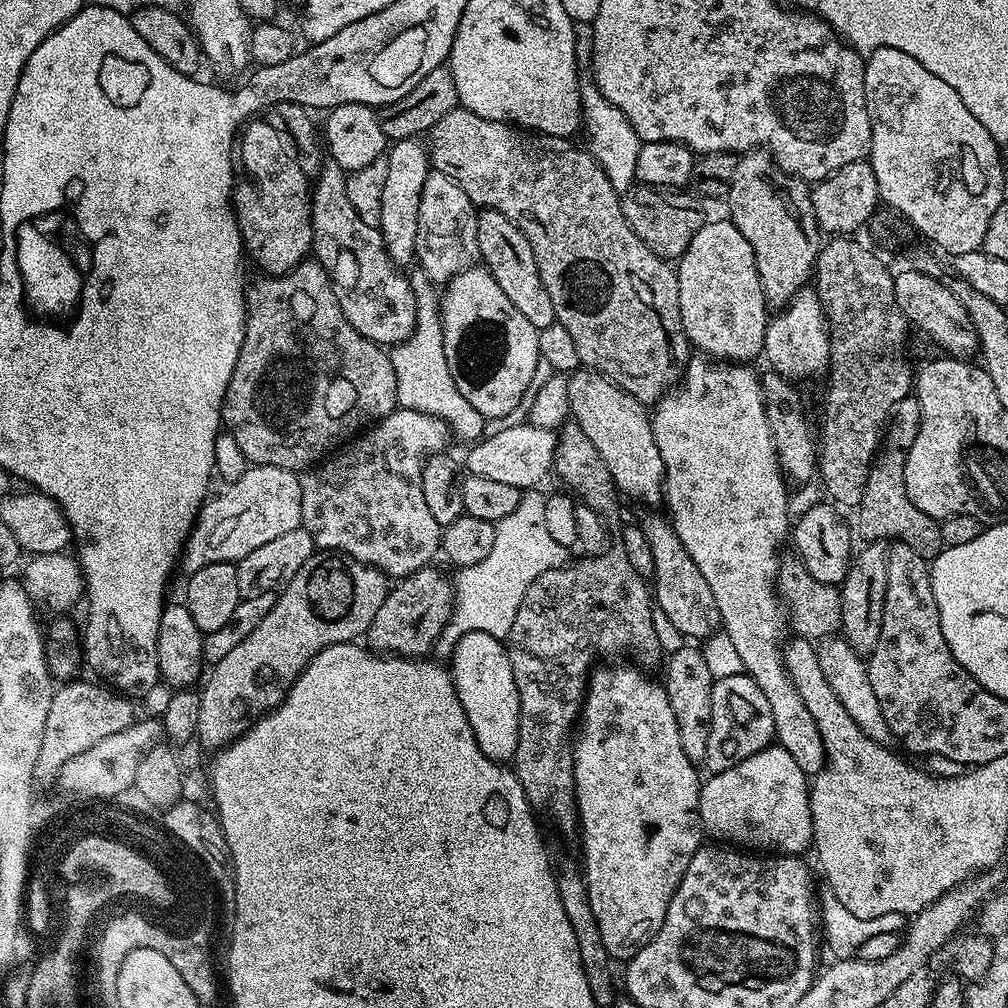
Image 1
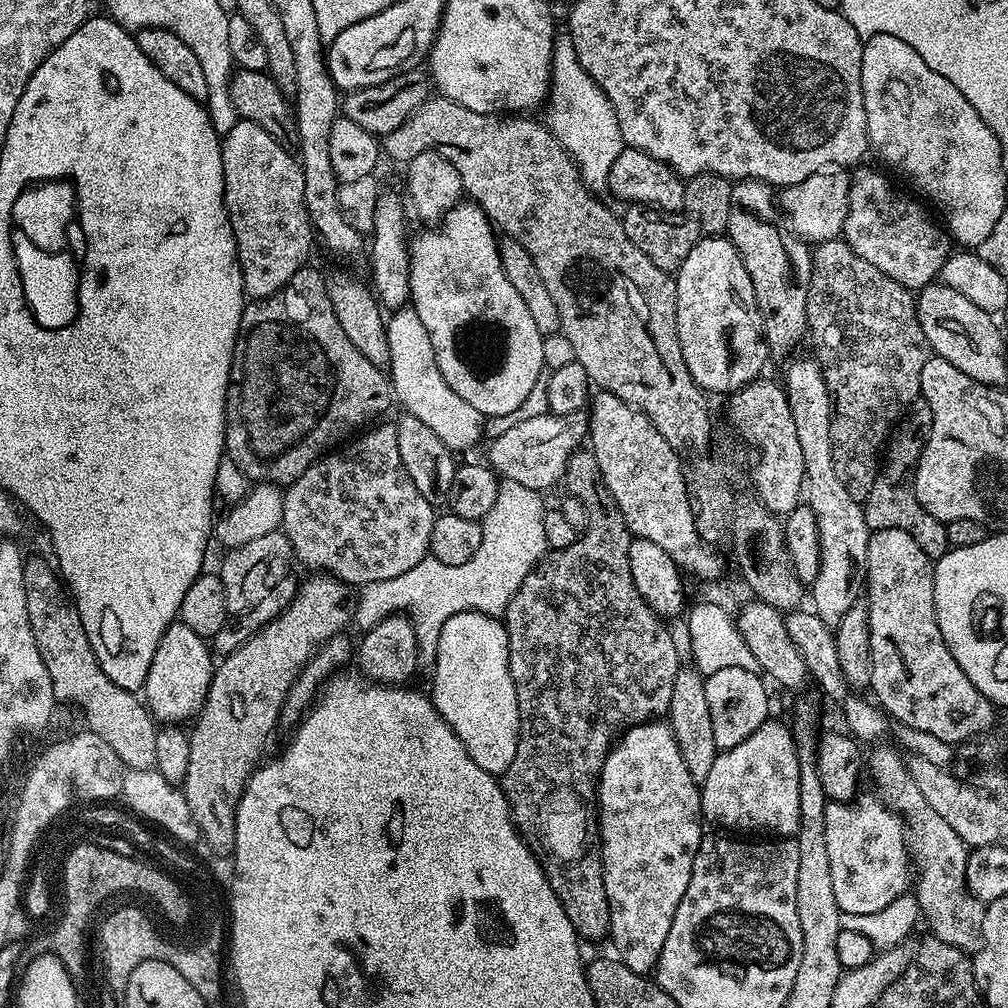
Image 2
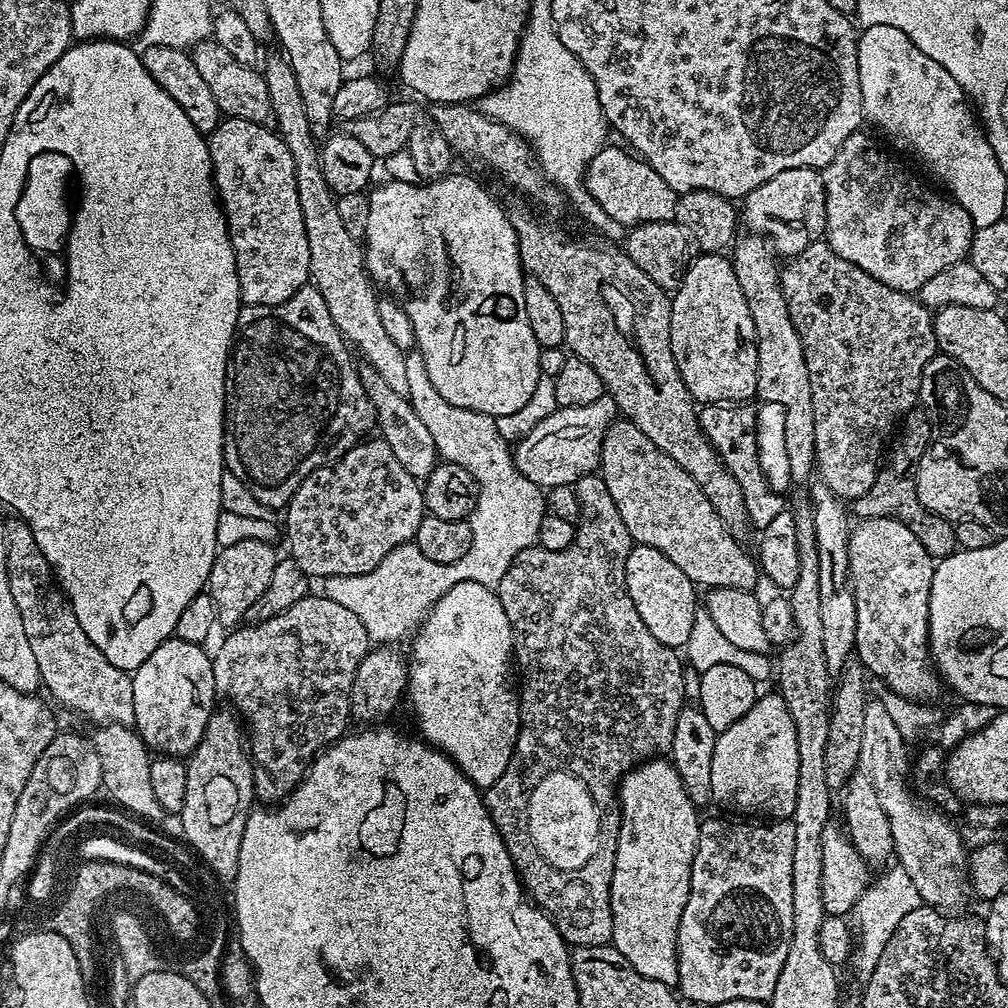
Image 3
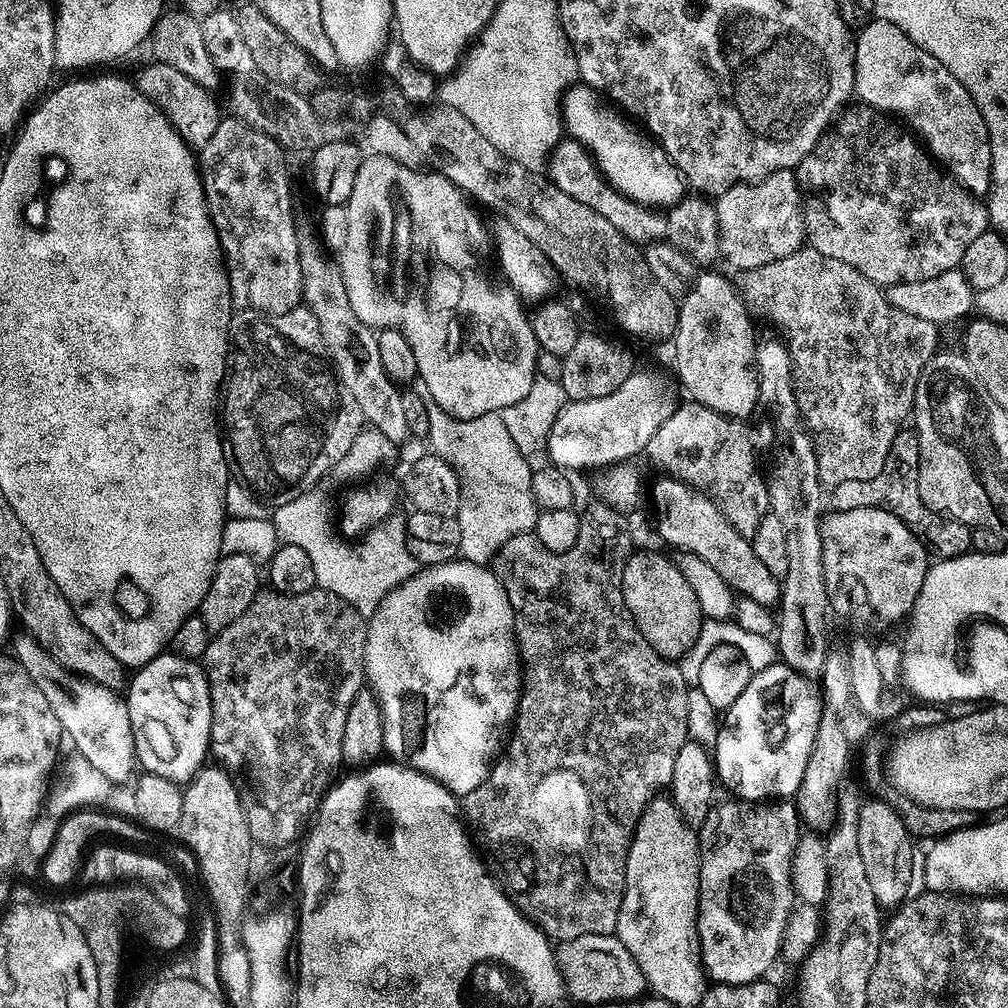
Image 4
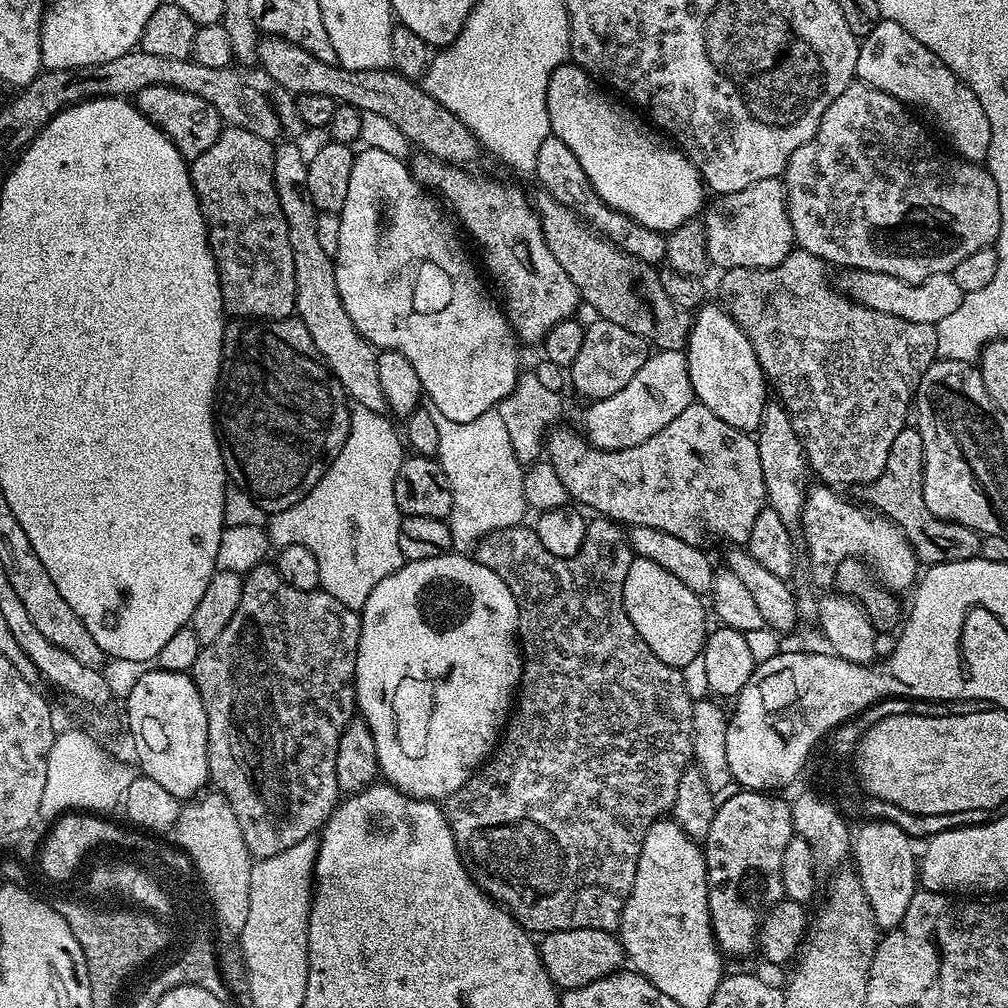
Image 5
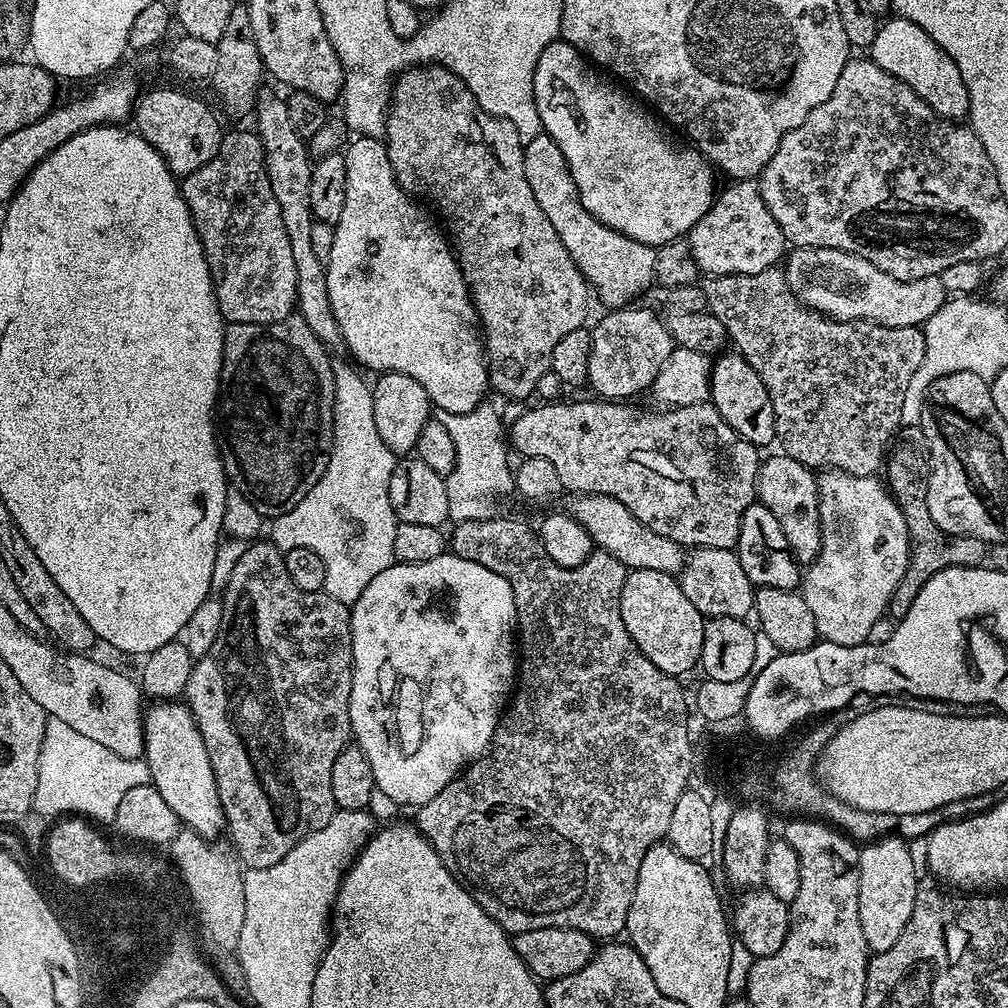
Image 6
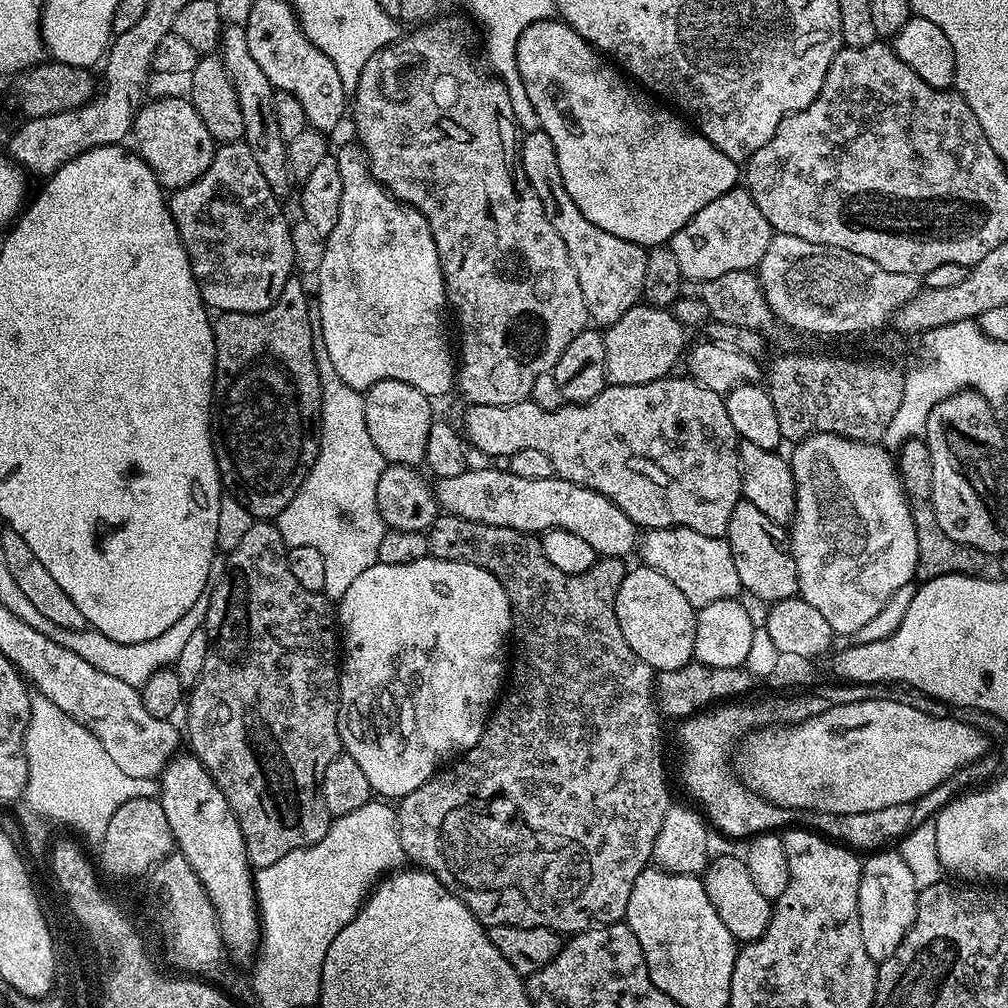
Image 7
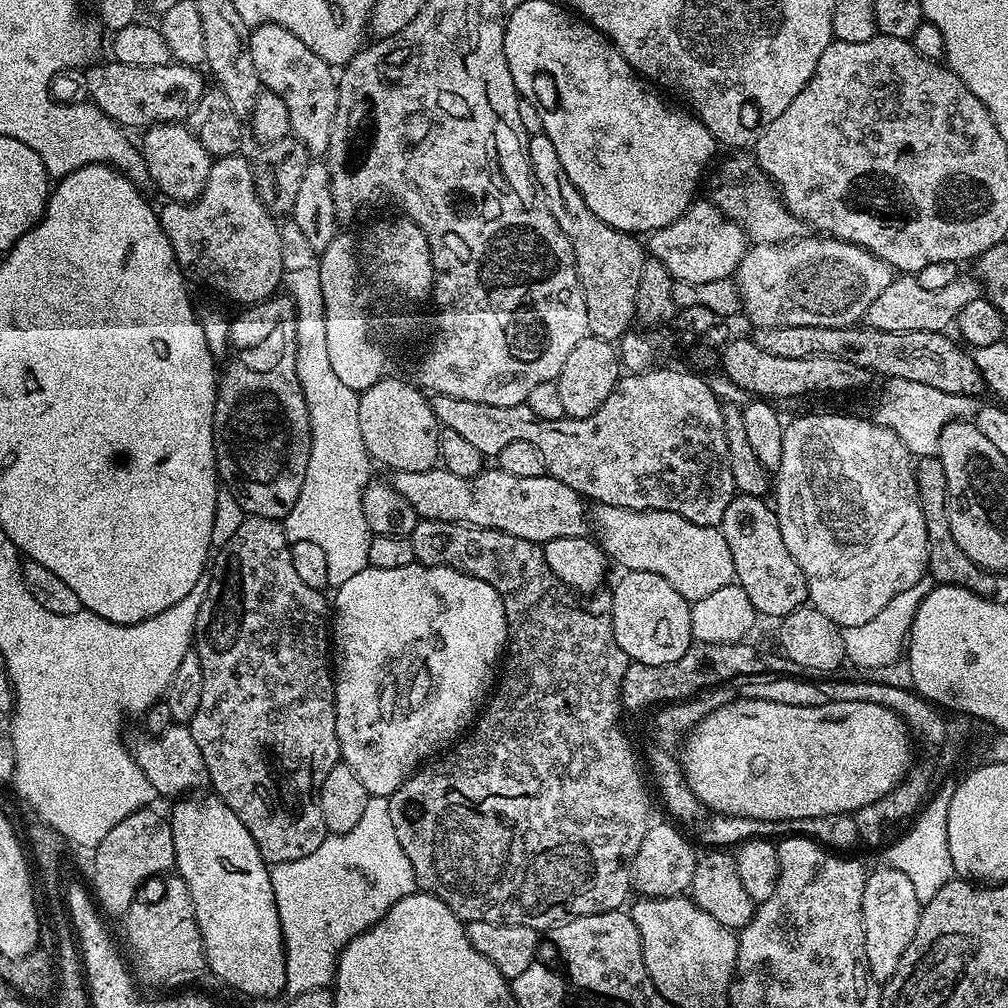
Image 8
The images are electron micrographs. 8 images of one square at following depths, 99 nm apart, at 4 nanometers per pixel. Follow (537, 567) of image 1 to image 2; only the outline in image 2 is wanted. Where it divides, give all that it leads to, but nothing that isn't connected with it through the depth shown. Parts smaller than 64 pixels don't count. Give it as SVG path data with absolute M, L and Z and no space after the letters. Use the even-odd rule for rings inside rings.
M504 480L498 490L498 498L494 498L494 506L490 506L490 514L486 514L482 521L482 546L478 546L478 554L470 558L462 566L446 566L442 562L425 558L418 562L406 574L398 574L398 578L390 578L382 582L363 585L359 589L360 601L354 604L355 623L361 624L361 629L367 630L382 622L388 616L403 614L411 620L416 631L416 667L424 674L431 673L436 666L438 654L438 638L442 634L442 626L446 626L448 619L459 612L485 612L487 616L503 617L508 608L510 598L522 586L526 574L534 570L539 560L544 559L549 551L546 533L542 520L546 511L546 503L535 488L518 486L518 482Z

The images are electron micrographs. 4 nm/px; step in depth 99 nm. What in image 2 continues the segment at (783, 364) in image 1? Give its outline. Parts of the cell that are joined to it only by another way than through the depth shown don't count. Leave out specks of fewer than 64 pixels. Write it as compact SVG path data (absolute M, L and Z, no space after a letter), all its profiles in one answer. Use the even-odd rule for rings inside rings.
M800 356L797 360L787 361L788 369L784 372L782 387L788 394L790 410L794 414L794 427L798 430L798 443L802 446L802 462L804 463L803 499L814 510L814 522L818 522L818 542L820 543L820 565L818 578L810 586L810 604L816 615L830 626L842 622L842 616L850 610L850 606L861 603L866 592L868 578L868 543L872 532L866 526L863 503L850 498L850 490L842 486L838 474L834 470L834 450L830 446L830 422L832 421L832 396L824 381L820 364L811 356Z

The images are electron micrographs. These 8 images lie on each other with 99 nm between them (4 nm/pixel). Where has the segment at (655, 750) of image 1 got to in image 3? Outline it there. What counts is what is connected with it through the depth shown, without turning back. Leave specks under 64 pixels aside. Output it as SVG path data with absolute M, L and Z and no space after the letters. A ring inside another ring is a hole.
M653 758L627 772L620 782L618 795L620 798L620 833L618 834L616 857L614 858L614 874L610 882L610 910L612 911L612 939L610 943L612 947L618 950L618 954L622 954L622 958L626 958L626 962L630 962L630 966L634 966L634 970L638 970L638 974L642 974L646 978L654 978L654 982L676 986L680 983L678 978L678 962L680 959L676 949L676 931L682 922L682 910L686 910L686 898L690 894L690 874L694 862L694 850L698 846L701 817L696 816L697 805L690 802L690 798L678 778L678 770L664 758Z

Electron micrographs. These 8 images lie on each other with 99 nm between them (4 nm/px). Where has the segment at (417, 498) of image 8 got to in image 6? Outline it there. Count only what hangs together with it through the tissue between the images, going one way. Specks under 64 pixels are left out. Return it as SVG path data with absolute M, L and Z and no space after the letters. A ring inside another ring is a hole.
M576 494L569 500L572 501L566 505L568 515L582 524L599 551L618 558L618 562L622 562L625 568L676 574L684 567L686 549L678 542L670 542L670 538L662 538L662 534L650 530L650 526L638 522L638 518L634 518L634 514L630 514L630 510L622 506L622 502L600 494Z

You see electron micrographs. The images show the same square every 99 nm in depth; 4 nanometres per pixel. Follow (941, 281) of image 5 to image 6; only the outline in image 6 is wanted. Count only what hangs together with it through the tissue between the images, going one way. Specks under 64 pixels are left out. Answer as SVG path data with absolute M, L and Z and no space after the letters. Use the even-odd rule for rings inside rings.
M792 248L782 264L782 271L790 290L807 308L812 308L831 320L872 320L886 326L915 328L923 326L944 305L946 293L939 276L927 276L921 280L899 280L858 258L849 252L833 248Z

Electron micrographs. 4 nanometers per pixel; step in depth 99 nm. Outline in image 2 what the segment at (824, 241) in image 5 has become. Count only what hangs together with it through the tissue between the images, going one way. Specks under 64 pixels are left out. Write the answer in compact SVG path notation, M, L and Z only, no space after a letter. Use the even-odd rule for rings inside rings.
M857 167L848 182L848 213L842 239L858 258L866 258L870 266L878 266L882 274L894 278L903 288L925 288L939 277L950 254L947 231L928 217L929 209L919 199L903 196L882 173L864 167Z

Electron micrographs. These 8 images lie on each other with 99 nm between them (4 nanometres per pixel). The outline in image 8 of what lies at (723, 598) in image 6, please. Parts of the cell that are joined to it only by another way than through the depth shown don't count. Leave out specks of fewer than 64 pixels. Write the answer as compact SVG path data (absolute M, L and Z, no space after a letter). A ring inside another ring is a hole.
M596 504L594 536L613 565L621 564L621 569L629 572L658 574L666 578L666 582L670 582L670 586L674 586L674 590L678 590L678 594L682 594L682 598L689 602L706 598L714 594L714 590L734 580L734 558L730 558L730 546L726 546L726 538L720 533L719 527L698 526L673 512L639 512L626 510L622 506Z

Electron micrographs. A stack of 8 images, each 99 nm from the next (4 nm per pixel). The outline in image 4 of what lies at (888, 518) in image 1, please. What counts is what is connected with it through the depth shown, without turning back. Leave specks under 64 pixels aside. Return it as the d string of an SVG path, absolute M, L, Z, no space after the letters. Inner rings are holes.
M901 430L890 446L890 454L886 454L886 462L879 474L862 482L838 482L831 485L826 496L826 504L831 511L858 510L859 508L877 508L886 510L898 518L922 542L924 547L936 560L949 560L965 556L972 551L972 529L967 524L952 520L948 516L930 510L922 502L922 494L918 494L918 466L920 465L920 443L915 430Z

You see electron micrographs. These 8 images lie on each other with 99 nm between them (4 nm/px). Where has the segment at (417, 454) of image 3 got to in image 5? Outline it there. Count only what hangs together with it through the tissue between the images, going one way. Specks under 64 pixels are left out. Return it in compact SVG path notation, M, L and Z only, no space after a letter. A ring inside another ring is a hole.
M280 142L274 148L274 186L278 190L278 202L282 206L282 218L286 218L286 230L290 234L290 250L294 254L294 286L296 287L295 315L310 330L318 354L328 363L328 369L344 387L345 393L359 407L383 413L388 407L378 382L377 349L350 322L346 306L338 294L336 261L326 254L318 242L318 212L310 198L310 186L306 186L309 157L304 156L296 142Z

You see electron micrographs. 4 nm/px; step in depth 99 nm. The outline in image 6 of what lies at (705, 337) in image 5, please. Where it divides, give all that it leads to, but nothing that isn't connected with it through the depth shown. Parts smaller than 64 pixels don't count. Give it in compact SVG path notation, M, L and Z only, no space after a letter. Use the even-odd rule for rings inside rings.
M720 354L715 357L712 366L712 394L710 402L722 414L722 418L746 442L763 446L776 440L776 423L774 422L774 406L770 406L770 394L766 394L766 386L762 386L762 378L754 374L754 366L750 366L739 354Z

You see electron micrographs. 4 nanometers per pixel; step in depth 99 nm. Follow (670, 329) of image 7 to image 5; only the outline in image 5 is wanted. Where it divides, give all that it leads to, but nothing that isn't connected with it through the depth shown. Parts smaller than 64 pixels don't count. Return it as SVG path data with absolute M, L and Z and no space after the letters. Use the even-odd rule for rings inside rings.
M596 318L592 324L585 327L582 347L571 367L568 369L568 378L573 386L588 400L601 400L610 394L616 394L634 378L634 374L642 368L644 361L650 355L648 342L640 335L619 326L609 319Z

